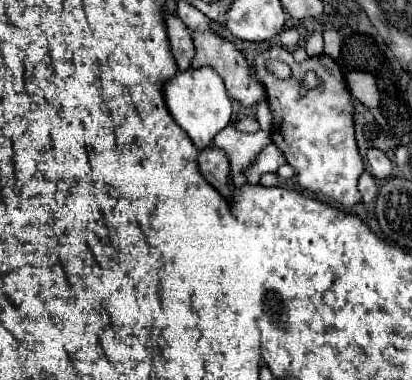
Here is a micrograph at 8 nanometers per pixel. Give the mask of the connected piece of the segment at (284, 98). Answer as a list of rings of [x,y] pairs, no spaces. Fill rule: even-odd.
[[[271,46],[267,52],[255,56],[253,74],[265,86],[265,90],[273,88],[273,94],[269,92],[269,108],[275,118],[271,140],[283,152],[287,162],[297,170],[299,186],[309,192],[321,192],[343,206],[353,206],[361,202],[357,180],[363,172],[363,160],[355,142],[351,94],[345,86],[343,70],[337,66],[337,62],[323,54],[319,58],[309,58],[303,64],[297,64],[289,50],[281,46]],[[267,60],[287,62],[293,70],[293,78],[277,80],[273,74],[267,72]],[[309,70],[317,74],[319,86],[301,96],[299,76],[303,76]]]

